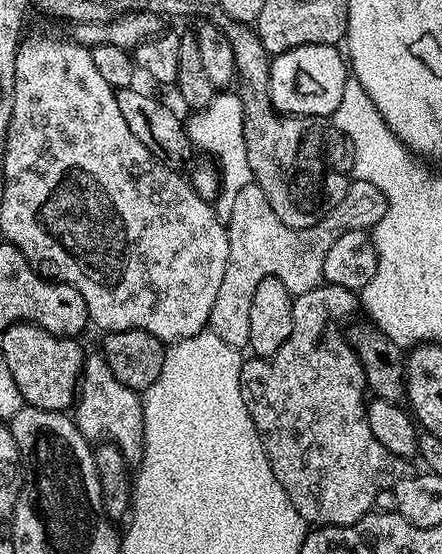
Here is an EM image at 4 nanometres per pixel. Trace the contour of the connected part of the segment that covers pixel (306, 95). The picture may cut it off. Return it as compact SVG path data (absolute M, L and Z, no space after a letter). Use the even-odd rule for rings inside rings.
M322 43L289 49L271 60L271 104L284 115L334 116L337 105L341 105L348 78L349 63L338 46Z

